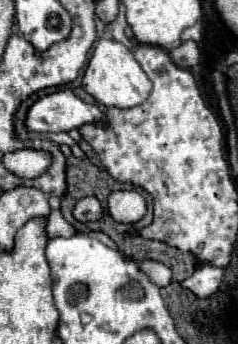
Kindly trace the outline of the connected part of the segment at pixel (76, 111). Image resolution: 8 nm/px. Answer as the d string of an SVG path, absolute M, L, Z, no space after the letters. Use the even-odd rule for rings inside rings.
M65 88L35 100L25 114L25 128L31 132L69 132L101 118L97 106L85 104L73 90Z

